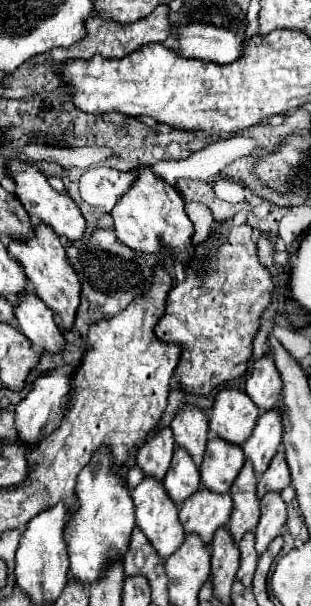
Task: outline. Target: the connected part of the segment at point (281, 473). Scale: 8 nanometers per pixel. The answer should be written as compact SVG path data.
M283 446L279 448L279 452L275 454L275 458L271 460L267 472L259 478L259 484L257 484L257 496L265 496L267 492L273 492L273 490L283 490L285 486L291 484L291 472L289 472L289 466L287 466L287 460L285 460L285 450Z

